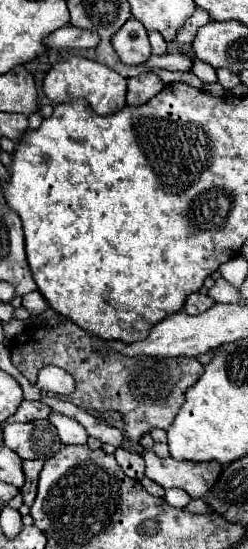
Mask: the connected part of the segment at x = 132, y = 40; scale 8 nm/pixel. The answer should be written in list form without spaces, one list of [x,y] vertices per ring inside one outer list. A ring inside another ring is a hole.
[[[130,17],[122,25],[122,29],[112,37],[112,47],[126,65],[140,65],[152,55],[146,29],[134,17]]]

